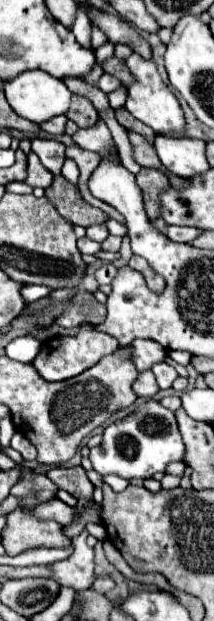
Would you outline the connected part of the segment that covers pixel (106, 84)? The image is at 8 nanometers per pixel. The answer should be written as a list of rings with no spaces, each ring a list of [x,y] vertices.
[[[102,74],[100,80],[98,80],[98,88],[104,90],[104,92],[112,92],[112,90],[116,90],[118,86],[122,86],[122,82],[120,82],[118,78],[112,78],[110,74]]]

